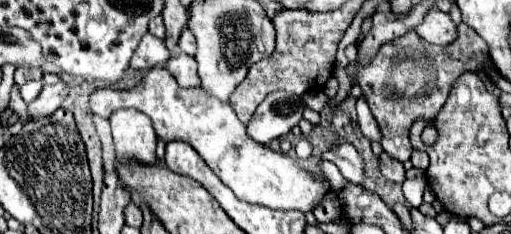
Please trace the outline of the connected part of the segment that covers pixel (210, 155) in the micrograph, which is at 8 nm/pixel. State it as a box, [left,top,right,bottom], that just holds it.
[90,68,330,212]

